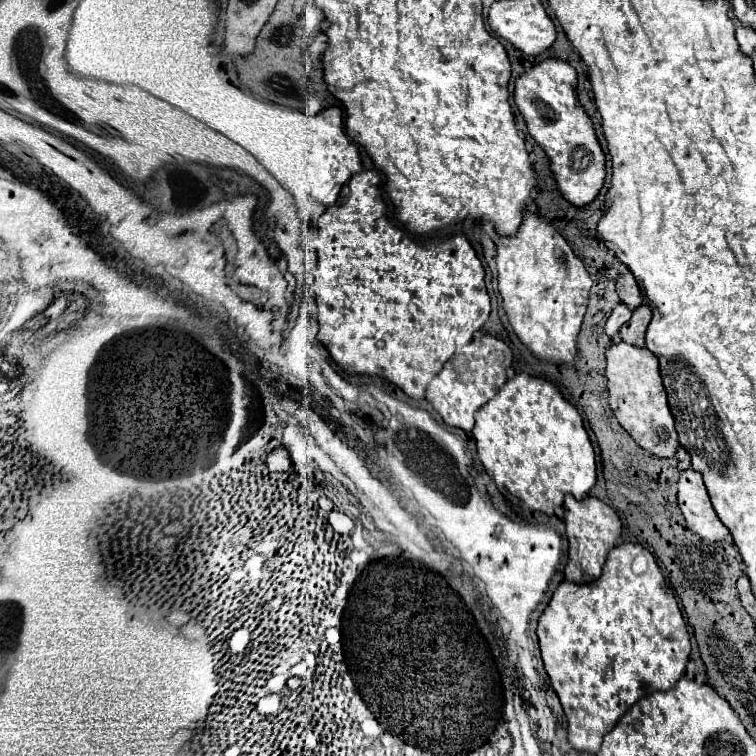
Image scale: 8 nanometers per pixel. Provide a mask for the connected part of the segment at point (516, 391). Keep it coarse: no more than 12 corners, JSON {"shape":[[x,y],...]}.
{"shape":[[525,372],[475,414],[499,492],[551,516],[597,480],[581,414]]}

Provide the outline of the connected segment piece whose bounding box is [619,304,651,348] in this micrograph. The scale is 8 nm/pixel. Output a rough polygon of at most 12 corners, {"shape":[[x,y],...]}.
{"shape":[[647,304],[633,312],[619,336],[627,344],[643,348],[651,322]]}

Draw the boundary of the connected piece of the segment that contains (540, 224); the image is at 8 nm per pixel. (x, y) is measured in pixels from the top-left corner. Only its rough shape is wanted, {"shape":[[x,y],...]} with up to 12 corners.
{"shape":[[527,210],[495,240],[503,310],[537,358],[573,362],[593,282]]}

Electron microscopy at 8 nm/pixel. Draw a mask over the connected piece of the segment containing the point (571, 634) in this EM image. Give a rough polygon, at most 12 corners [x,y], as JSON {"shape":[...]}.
{"shape":[[607,554],[539,616],[575,750],[675,686],[687,624],[653,554]]}

